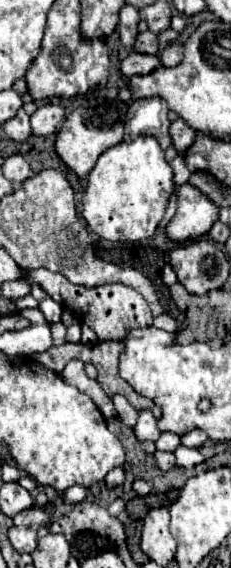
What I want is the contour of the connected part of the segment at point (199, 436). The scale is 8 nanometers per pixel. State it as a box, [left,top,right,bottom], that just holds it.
[181,428,207,448]

